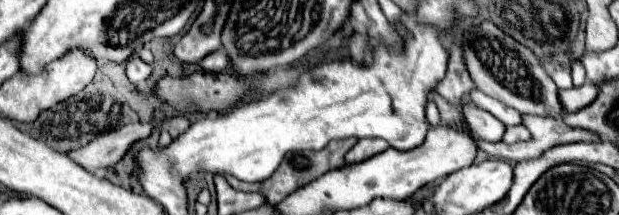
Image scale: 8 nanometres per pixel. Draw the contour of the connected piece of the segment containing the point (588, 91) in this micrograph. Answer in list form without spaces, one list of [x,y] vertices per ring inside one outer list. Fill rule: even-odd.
[[[585,82],[581,88],[571,88],[571,90],[559,90],[561,104],[567,112],[577,112],[585,106],[589,106],[599,94],[599,86]]]

